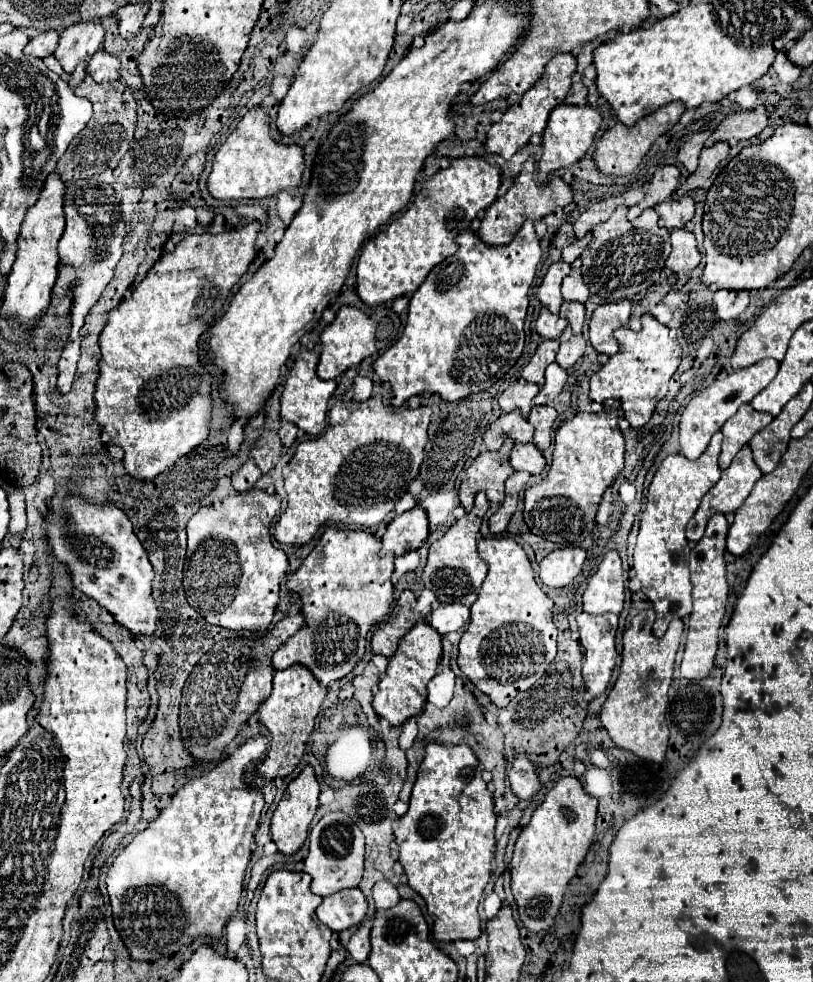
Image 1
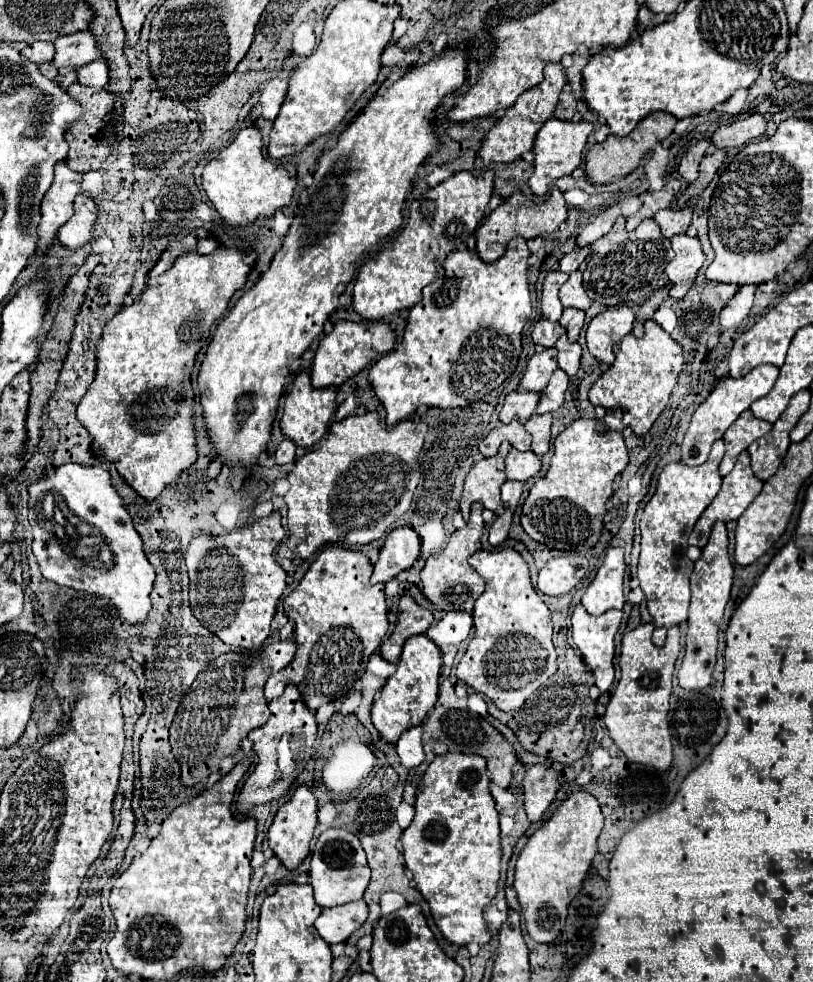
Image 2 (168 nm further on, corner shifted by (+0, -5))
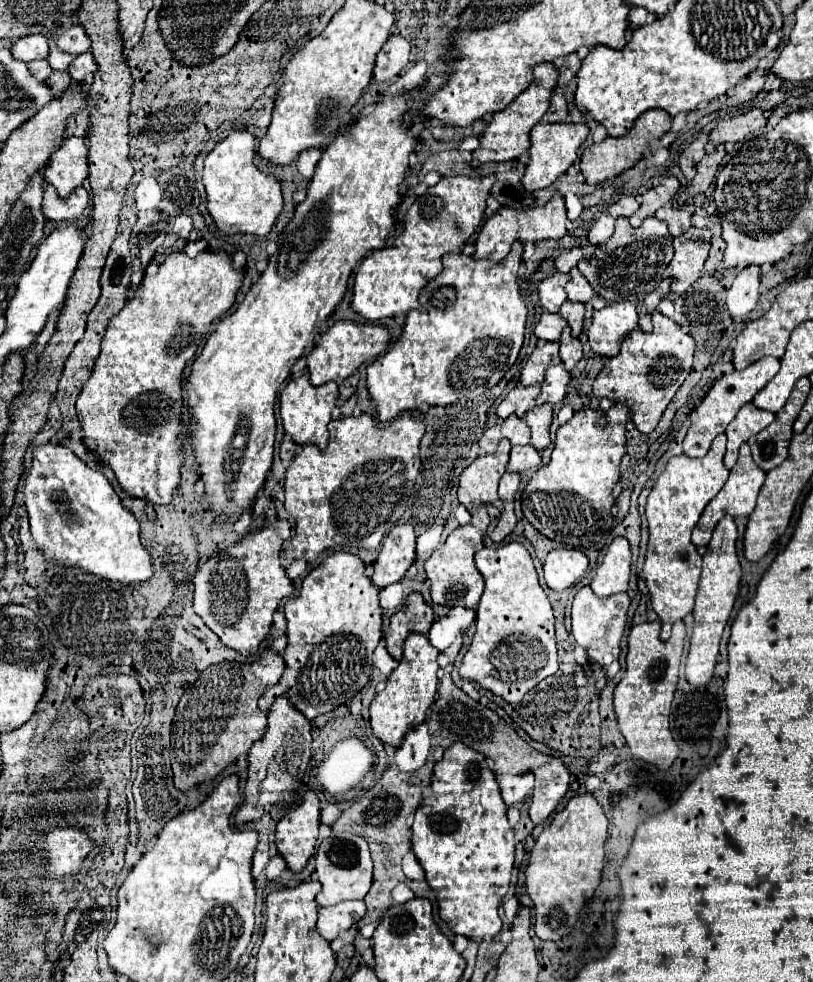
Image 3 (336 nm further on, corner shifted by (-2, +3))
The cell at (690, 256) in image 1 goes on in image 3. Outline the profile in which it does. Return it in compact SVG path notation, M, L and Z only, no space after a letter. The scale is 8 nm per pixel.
M690 226L674 238L674 258L670 262L672 276L684 282L696 282L710 250L710 230Z

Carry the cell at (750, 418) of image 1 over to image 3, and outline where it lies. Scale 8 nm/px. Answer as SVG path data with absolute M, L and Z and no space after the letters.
M752 402L744 404L740 408L740 412L736 414L736 418L728 424L726 428L726 436L728 436L728 450L724 456L724 464L728 468L732 468L736 464L738 458L738 448L740 444L744 444L750 436L758 434L760 430L764 430L766 426L770 426L774 420L772 412L766 410L758 410Z

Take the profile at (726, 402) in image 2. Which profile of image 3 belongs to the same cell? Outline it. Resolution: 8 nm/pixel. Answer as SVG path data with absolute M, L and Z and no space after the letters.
M764 356L758 362L750 364L746 370L740 372L732 372L732 374L724 374L720 380L714 382L714 386L710 388L710 392L706 394L706 398L702 400L702 404L696 408L696 422L692 422L692 426L688 428L688 434L684 438L684 454L690 458L702 458L708 450L712 440L722 434L726 430L726 426L734 420L736 412L748 404L754 394L758 390L762 390L762 386L766 386L768 380L774 378L774 374L778 374L780 370L780 360L774 356Z

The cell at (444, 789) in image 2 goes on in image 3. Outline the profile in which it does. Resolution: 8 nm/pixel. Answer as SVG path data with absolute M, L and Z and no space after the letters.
M462 742L452 744L444 752L444 758L436 762L430 782L430 794L416 810L416 818L412 824L412 852L426 872L426 882L436 892L440 918L450 926L454 934L462 934L470 940L484 940L494 938L500 932L502 920L498 916L498 904L510 884L514 846L514 830L506 818L506 804L500 796L498 782L488 766L486 756L470 750L468 746L462 746Z

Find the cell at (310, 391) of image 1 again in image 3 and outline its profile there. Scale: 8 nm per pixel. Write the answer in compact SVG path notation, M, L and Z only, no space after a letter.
M300 376L296 380L290 380L280 394L280 416L282 416L282 426L284 426L286 434L296 444L324 446L328 442L328 428L326 426L332 420L330 412L336 406L336 398L338 398L336 382L312 386L308 376Z

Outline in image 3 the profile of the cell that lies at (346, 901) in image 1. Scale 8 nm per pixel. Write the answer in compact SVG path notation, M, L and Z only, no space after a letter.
M346 900L318 912L318 932L322 938L332 942L340 930L348 930L366 914L364 900Z

